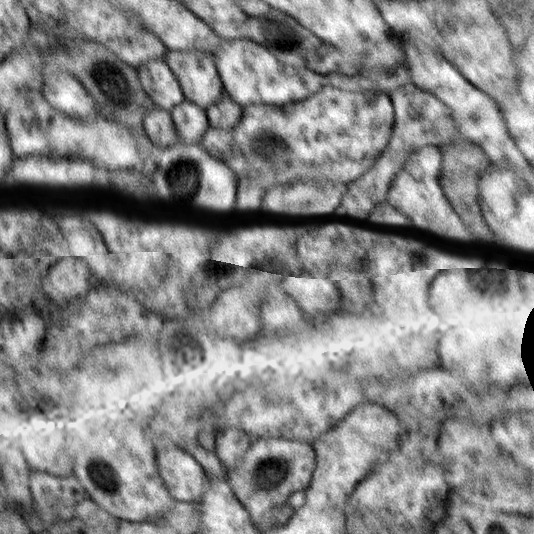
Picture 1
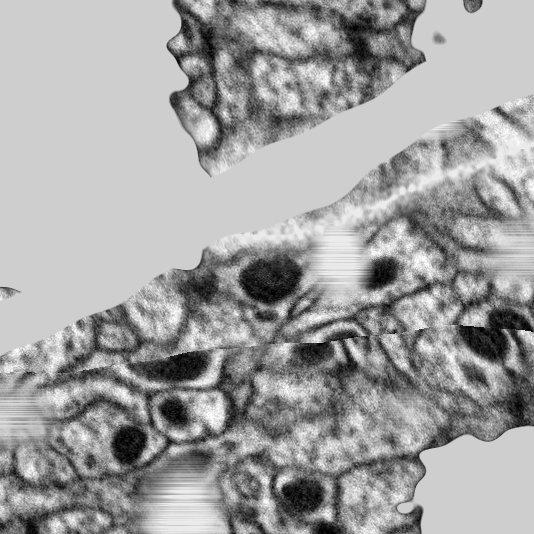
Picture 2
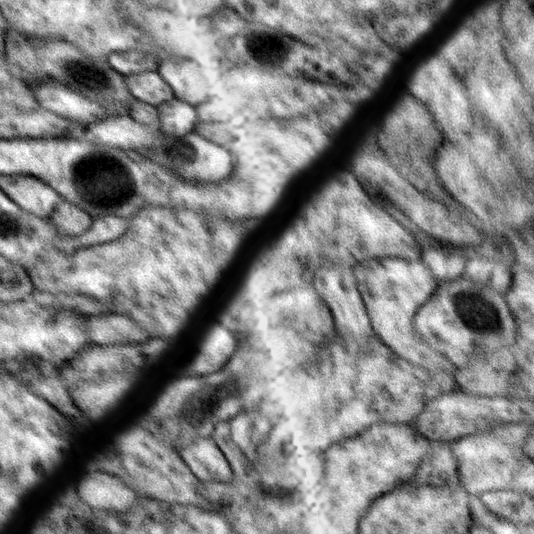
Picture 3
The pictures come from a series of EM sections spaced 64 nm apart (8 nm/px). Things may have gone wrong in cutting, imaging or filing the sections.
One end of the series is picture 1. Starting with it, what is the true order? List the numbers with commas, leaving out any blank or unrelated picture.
1, 3, 2

